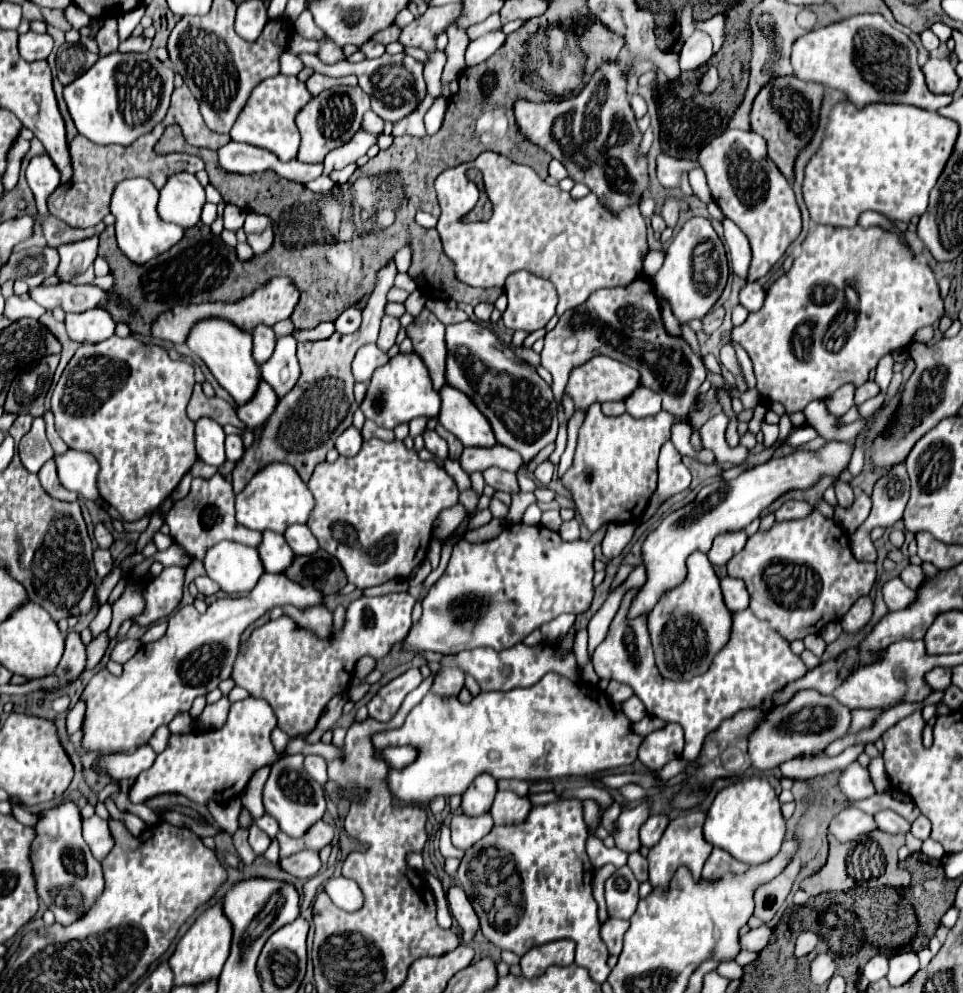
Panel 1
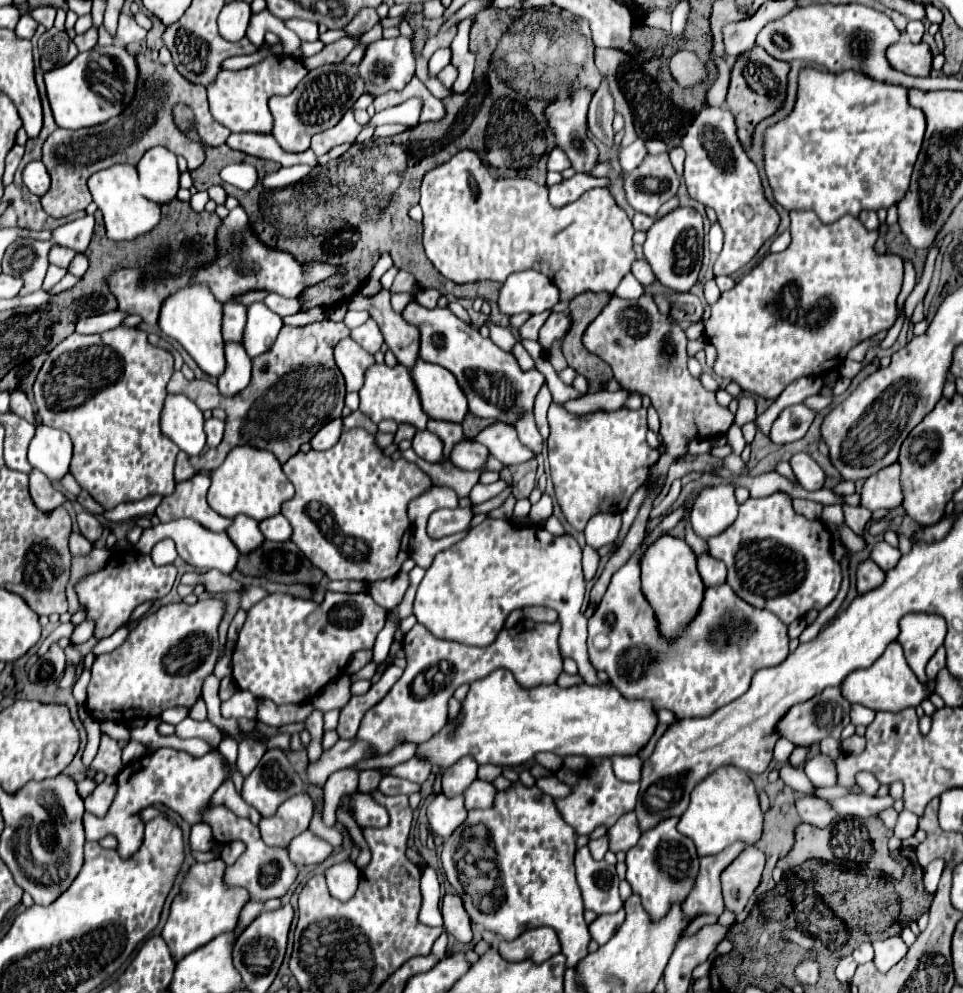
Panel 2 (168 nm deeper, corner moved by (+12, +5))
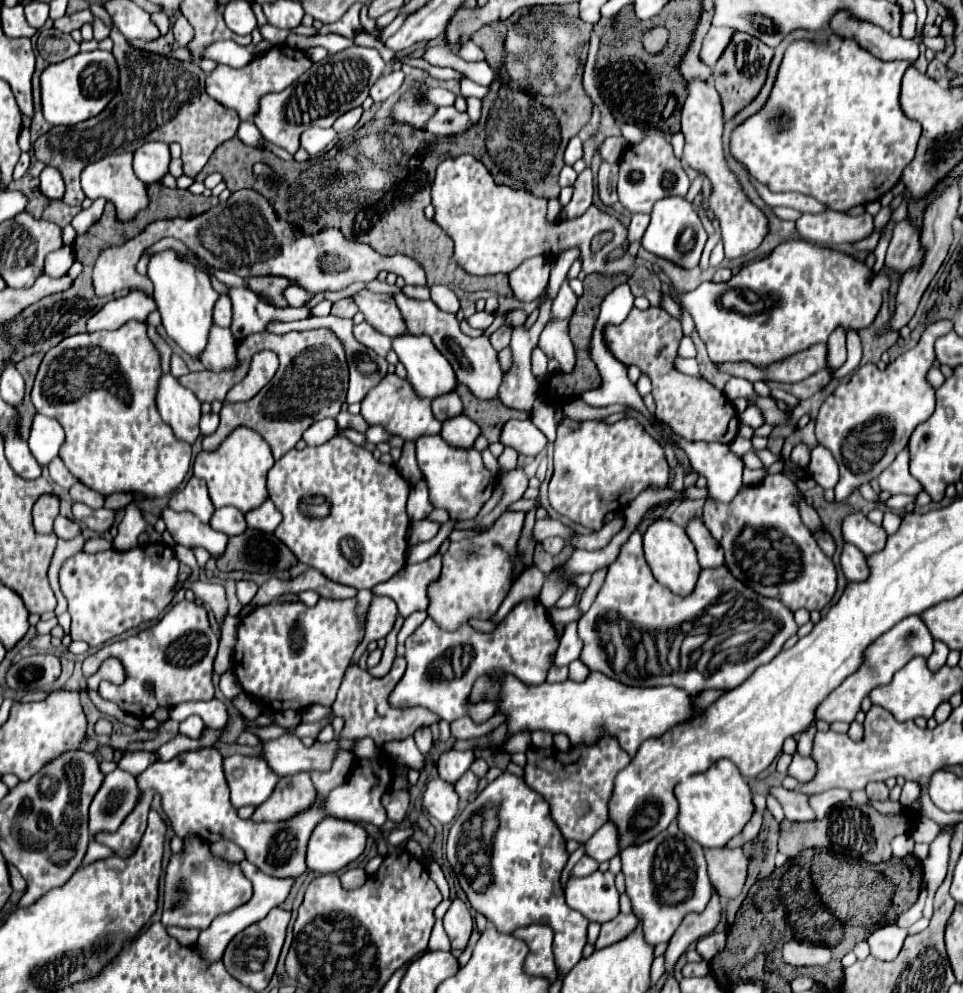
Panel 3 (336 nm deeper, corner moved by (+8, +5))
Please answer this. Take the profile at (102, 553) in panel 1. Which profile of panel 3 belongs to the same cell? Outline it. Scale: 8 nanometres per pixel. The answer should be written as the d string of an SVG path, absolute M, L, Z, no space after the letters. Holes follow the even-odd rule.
M58 516L58 520L54 520L54 532L58 538L70 540L80 532L80 526L74 520L68 520L64 516Z

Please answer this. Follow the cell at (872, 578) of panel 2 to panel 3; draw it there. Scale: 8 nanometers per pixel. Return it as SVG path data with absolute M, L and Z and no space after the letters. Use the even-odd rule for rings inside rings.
M844 542L842 554L840 554L840 568L850 582L860 582L868 578L868 566L866 566L866 556L854 546Z

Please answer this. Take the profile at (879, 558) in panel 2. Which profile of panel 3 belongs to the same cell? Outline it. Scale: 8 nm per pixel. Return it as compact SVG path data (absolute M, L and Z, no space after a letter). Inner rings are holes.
M848 514L842 522L842 536L846 542L852 542L860 552L874 554L880 552L886 544L886 532L882 526L872 524L864 514Z

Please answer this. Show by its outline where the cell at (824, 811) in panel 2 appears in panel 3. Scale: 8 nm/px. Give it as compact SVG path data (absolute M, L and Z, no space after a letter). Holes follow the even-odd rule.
M774 786L774 788L770 788L770 796L774 796L780 802L784 816L790 822L806 822L806 820L816 818L810 804L808 804L806 794L800 794L796 790L786 790L782 786Z

